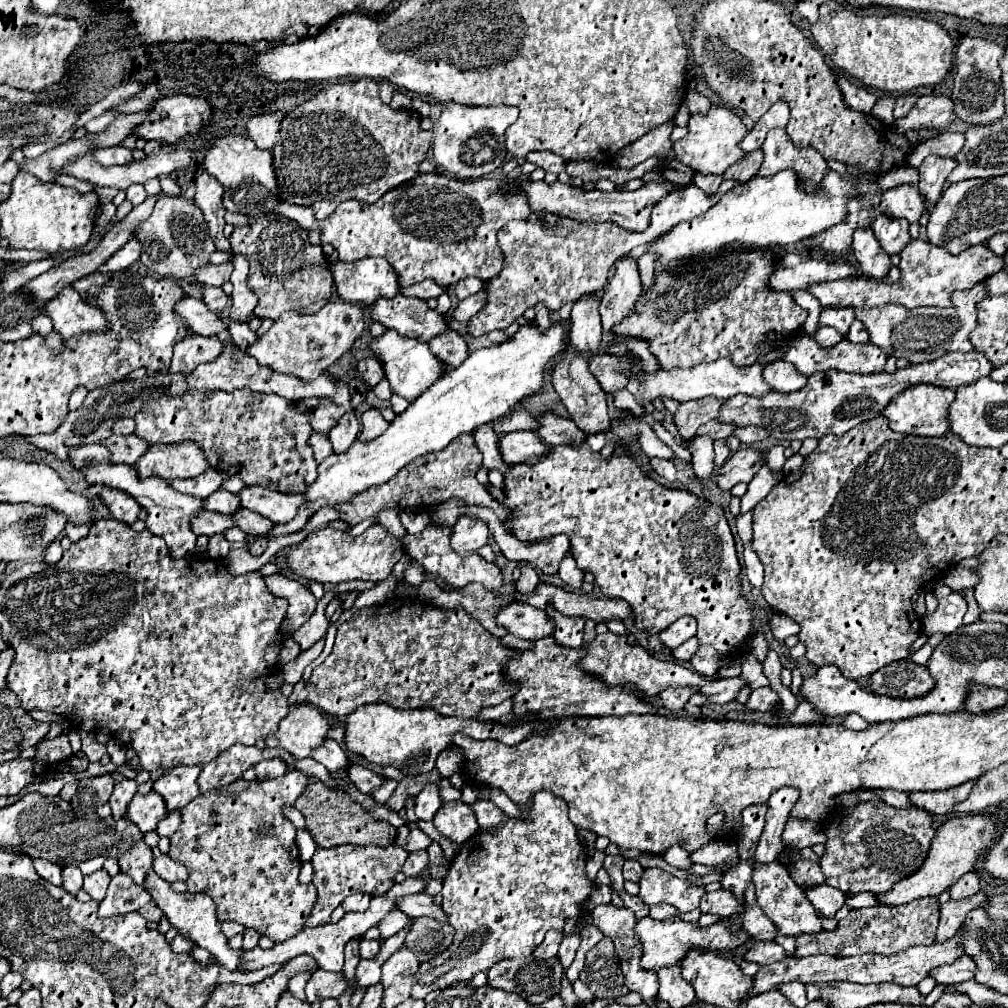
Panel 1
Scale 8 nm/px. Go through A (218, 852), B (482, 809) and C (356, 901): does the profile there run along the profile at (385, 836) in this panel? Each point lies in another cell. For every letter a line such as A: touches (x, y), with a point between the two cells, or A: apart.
A: touches (302, 792)
B: apart
C: apart

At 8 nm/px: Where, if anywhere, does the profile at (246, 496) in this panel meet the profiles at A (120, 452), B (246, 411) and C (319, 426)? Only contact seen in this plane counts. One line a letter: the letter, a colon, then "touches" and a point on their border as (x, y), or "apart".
A: apart
B: touches (275, 490)
C: apart

